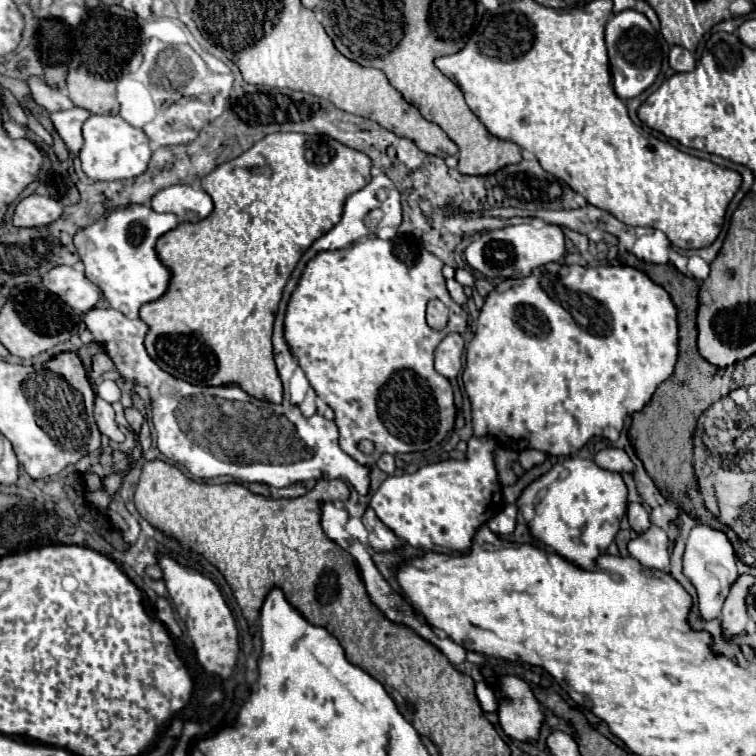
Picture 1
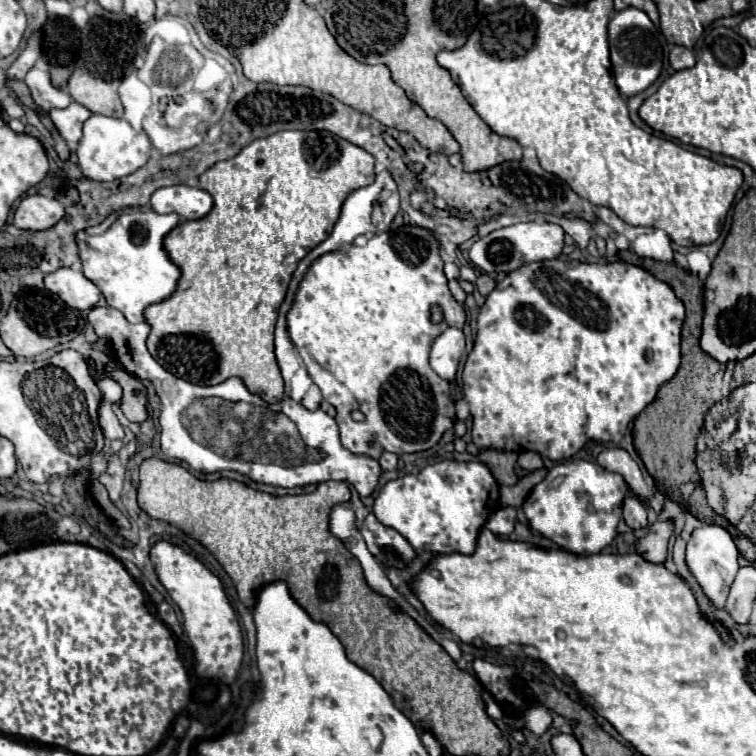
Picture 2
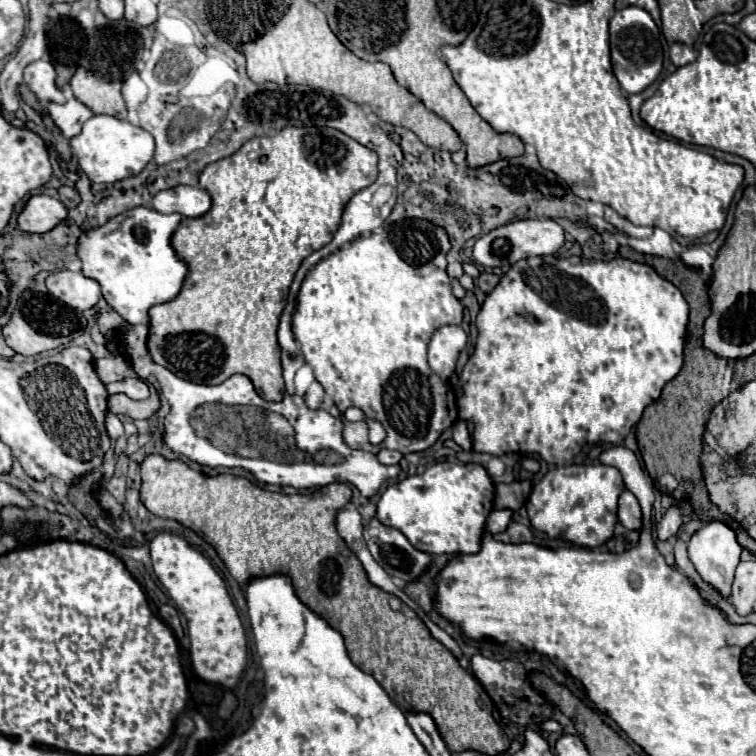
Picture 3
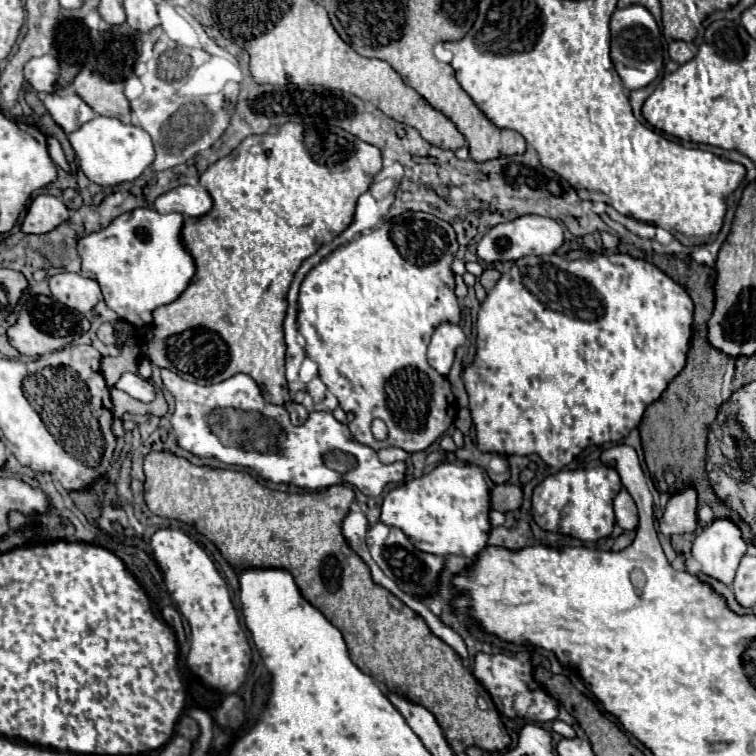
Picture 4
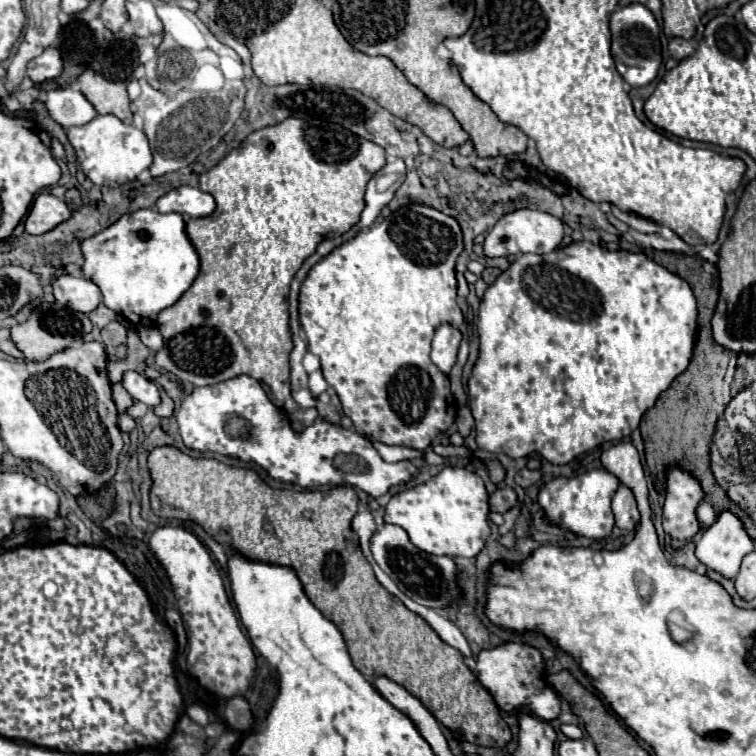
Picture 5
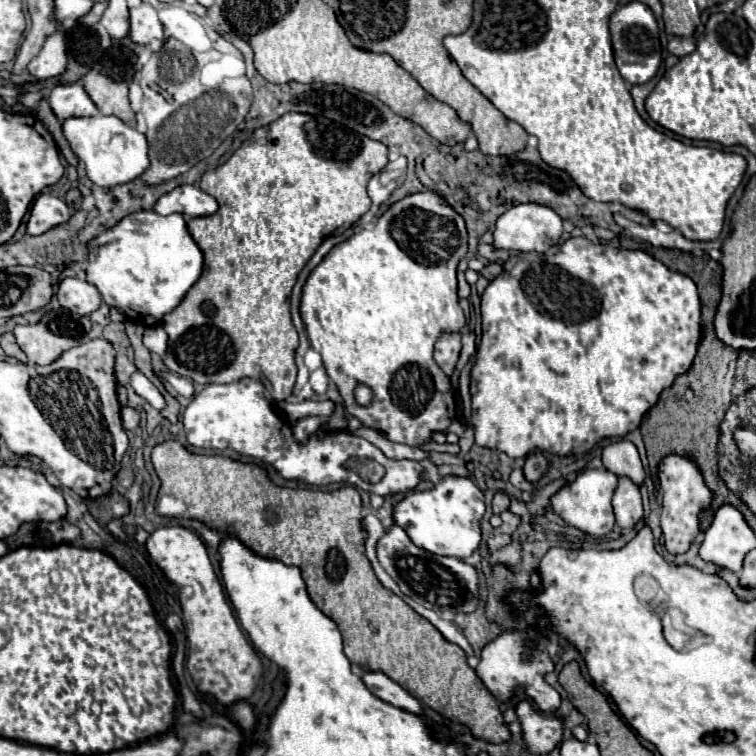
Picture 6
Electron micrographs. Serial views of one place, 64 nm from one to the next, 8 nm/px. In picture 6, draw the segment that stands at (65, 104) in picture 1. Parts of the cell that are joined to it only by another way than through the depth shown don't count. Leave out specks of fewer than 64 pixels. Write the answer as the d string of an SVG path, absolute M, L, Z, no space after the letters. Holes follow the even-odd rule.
M58 28L54 36L46 38L42 52L28 64L28 72L38 80L46 80L62 74L64 70L66 70L66 40L62 28Z

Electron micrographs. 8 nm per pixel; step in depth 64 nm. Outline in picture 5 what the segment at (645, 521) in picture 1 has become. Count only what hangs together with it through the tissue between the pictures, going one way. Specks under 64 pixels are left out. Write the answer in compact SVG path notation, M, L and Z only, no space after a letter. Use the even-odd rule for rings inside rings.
M620 486L612 498L612 510L616 516L616 526L622 530L634 530L640 520L640 512L636 508L636 498L630 488Z

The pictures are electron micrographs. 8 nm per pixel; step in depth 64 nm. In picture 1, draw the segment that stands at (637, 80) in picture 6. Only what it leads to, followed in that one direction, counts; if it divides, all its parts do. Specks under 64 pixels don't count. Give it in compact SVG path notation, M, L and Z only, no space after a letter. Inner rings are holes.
M624 10L614 14L604 32L606 48L608 48L608 58L610 58L610 72L612 72L612 82L614 82L614 92L622 100L630 100L638 94L642 94L652 82L656 80L662 58L660 56L660 44L658 44L658 32L654 26L648 22L648 18L636 10Z

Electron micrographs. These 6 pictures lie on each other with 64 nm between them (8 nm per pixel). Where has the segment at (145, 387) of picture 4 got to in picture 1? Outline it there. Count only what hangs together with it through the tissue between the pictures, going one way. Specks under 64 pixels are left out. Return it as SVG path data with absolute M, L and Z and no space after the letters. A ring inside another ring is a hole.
M104 380L102 384L98 384L96 386L96 394L100 396L100 398L104 398L106 402L118 402L120 400L120 390L118 390L118 386L114 384L114 382L110 382L110 380Z

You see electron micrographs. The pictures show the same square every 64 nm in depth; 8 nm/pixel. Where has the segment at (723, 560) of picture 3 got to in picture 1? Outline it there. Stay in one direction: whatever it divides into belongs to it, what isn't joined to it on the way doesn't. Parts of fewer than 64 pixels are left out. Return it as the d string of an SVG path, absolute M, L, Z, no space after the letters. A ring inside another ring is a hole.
M698 524L698 526L694 526L690 530L690 536L686 540L686 550L684 550L682 564L684 564L684 568L682 568L684 576L696 588L700 618L702 620L714 620L720 614L720 610L722 610L722 604L724 604L724 600L726 600L726 596L730 592L730 586L738 578L736 554L732 550L732 544L728 542L724 532L706 528L704 524Z

